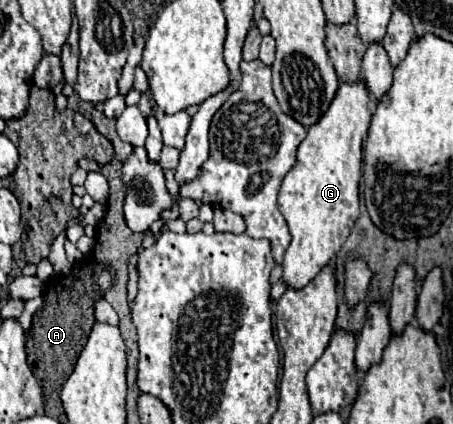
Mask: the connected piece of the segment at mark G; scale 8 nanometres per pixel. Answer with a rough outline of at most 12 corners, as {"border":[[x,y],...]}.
{"border":[[339,82],[297,146],[279,212],[303,288],[359,216],[371,94]]}

